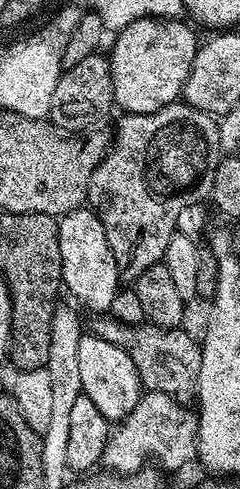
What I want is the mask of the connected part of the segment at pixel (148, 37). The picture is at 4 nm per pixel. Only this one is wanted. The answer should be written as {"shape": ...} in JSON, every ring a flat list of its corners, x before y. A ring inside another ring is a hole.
{"shape":[[141,18,117,31,118,39,108,50,108,57,114,100,125,113,156,112,182,98,182,89,200,45,193,28,189,21,176,18]]}

